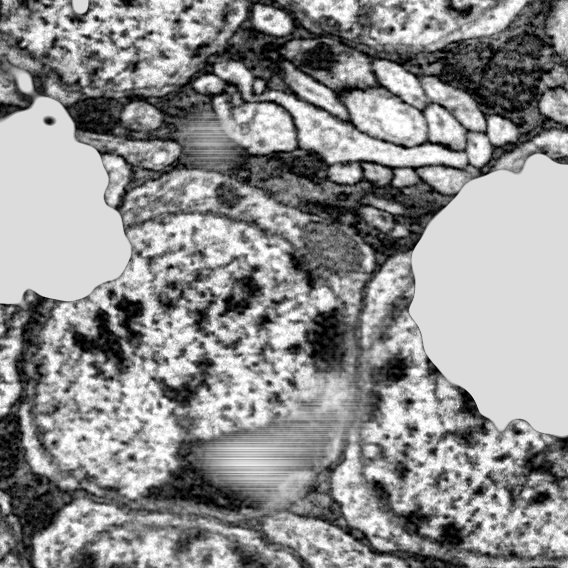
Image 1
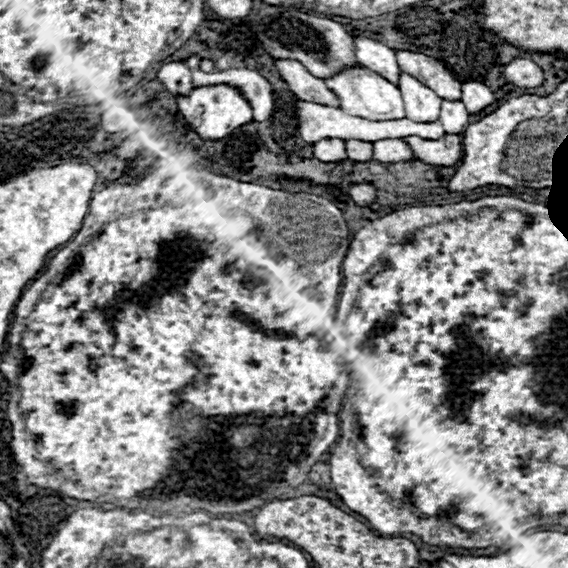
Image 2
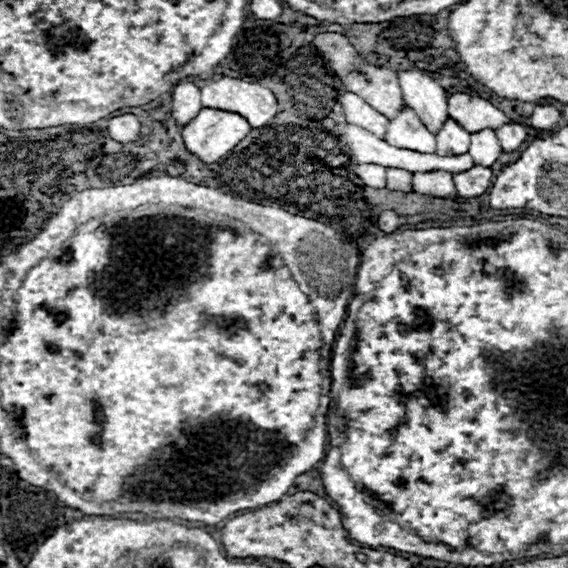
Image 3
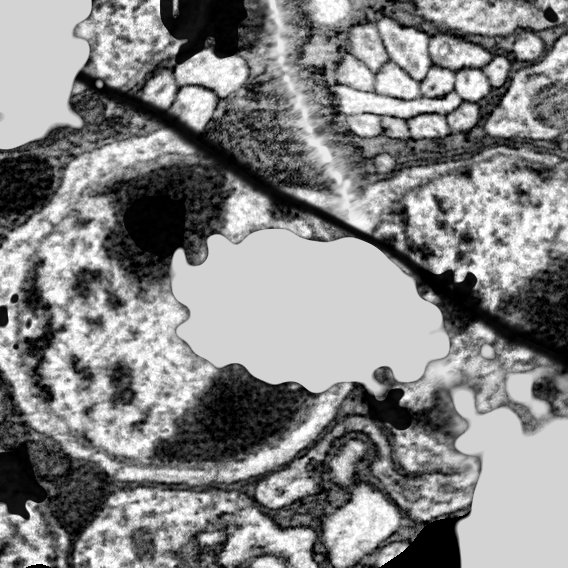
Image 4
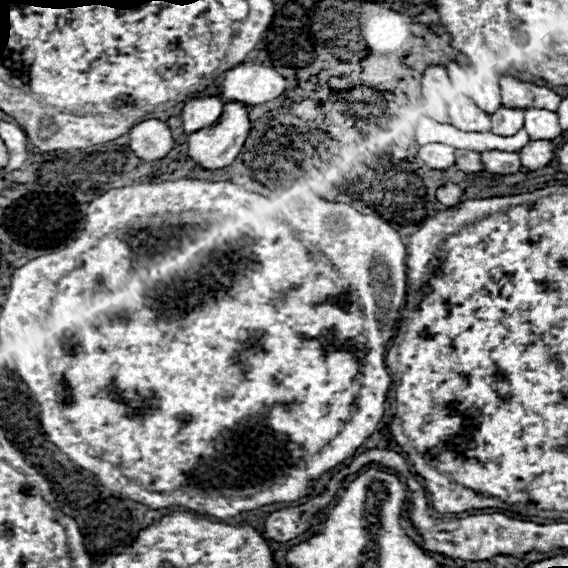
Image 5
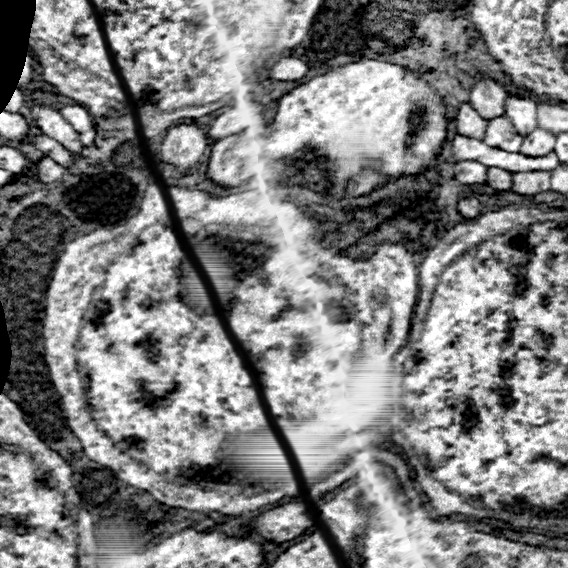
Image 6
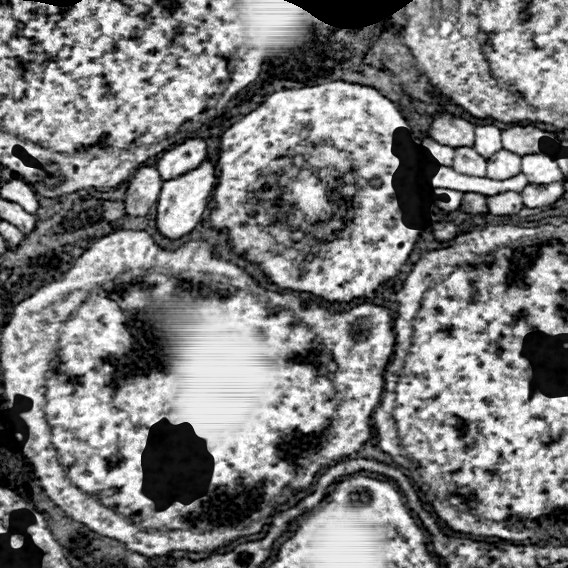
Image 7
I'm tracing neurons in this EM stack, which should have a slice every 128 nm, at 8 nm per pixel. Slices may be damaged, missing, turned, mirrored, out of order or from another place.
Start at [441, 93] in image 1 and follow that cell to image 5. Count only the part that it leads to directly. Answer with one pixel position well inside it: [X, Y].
[514, 93]

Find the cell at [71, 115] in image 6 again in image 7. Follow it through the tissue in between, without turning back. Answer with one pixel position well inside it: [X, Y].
[16, 190]

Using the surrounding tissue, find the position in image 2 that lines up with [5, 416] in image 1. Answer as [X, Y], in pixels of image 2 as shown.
[0, 421]

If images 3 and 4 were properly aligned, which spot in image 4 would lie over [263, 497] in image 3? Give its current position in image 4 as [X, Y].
[301, 439]

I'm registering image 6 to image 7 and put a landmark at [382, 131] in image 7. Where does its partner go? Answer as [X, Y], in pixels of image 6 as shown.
[427, 102]

